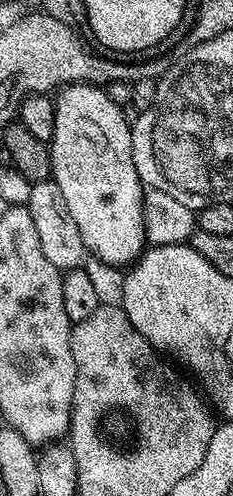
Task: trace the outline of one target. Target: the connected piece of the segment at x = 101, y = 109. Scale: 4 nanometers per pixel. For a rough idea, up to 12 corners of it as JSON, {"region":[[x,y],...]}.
{"region":[[65,85],[48,147],[87,253],[148,241],[132,125],[105,87]]}

